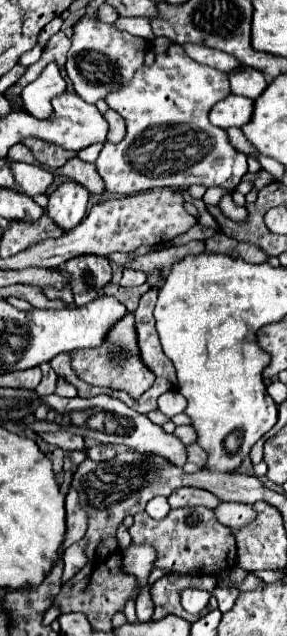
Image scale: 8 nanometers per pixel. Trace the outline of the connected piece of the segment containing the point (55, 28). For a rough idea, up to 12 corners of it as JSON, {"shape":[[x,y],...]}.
{"shape":[[52,19],[38,35],[38,45],[46,45],[60,31],[64,19]]}

